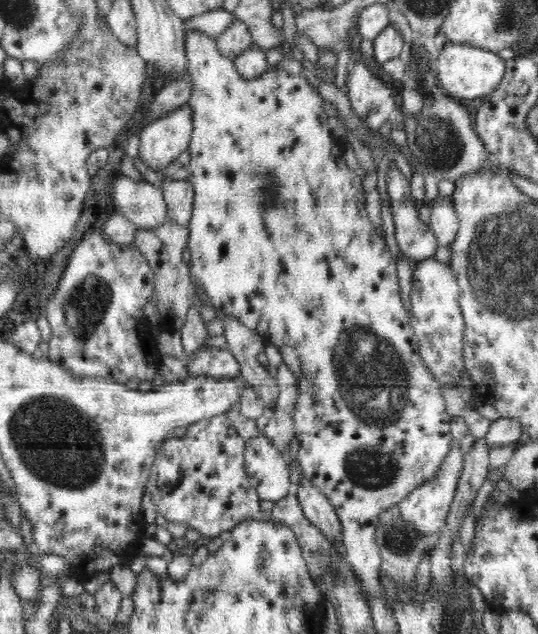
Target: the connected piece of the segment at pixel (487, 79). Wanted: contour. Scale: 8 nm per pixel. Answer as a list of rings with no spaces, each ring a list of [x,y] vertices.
[[[443,43],[441,51],[437,53],[437,75],[442,91],[448,97],[459,101],[474,100],[490,95],[498,85],[505,73],[505,61],[496,52],[470,45],[454,45]]]

